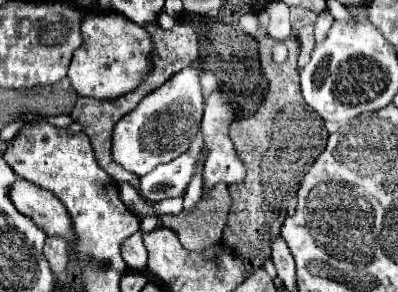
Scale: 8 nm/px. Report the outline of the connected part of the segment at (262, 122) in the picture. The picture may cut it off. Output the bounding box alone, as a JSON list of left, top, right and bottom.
[222,36,328,274]

